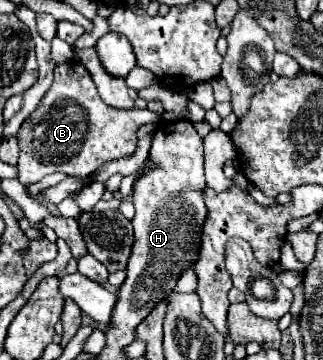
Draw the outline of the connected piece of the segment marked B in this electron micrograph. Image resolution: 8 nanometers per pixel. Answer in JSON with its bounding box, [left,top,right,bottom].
[16,61,160,185]

